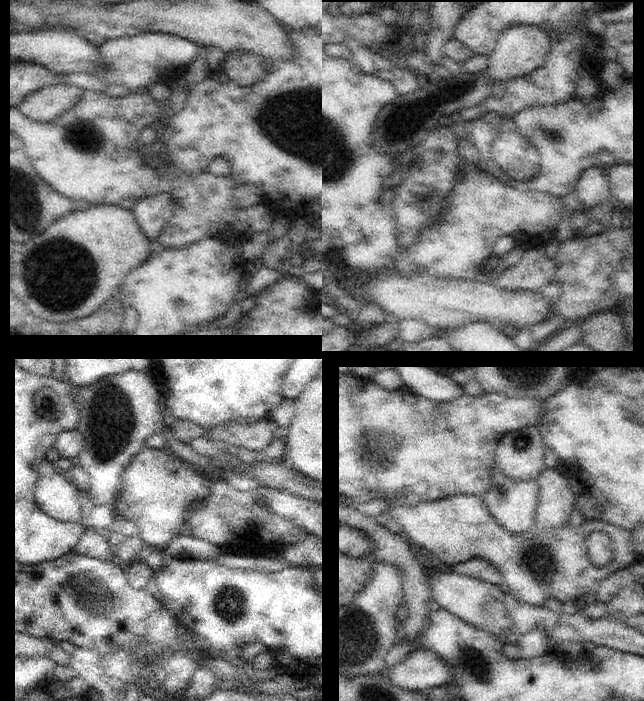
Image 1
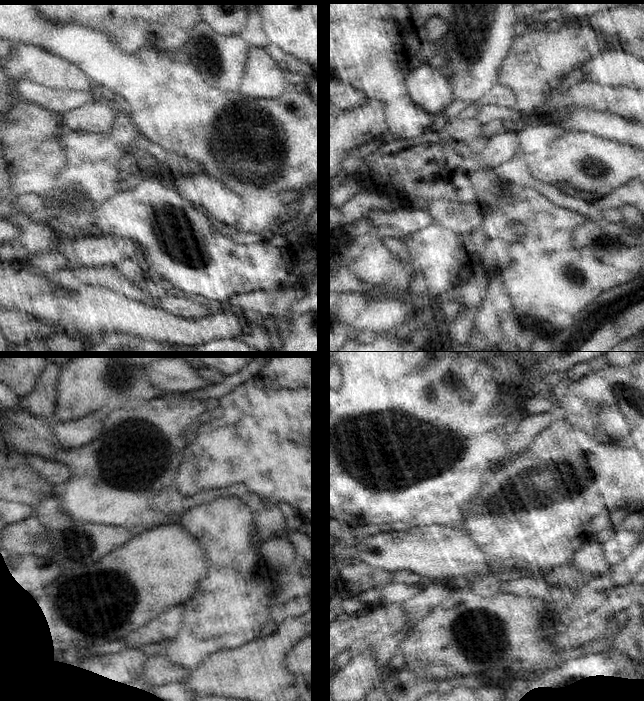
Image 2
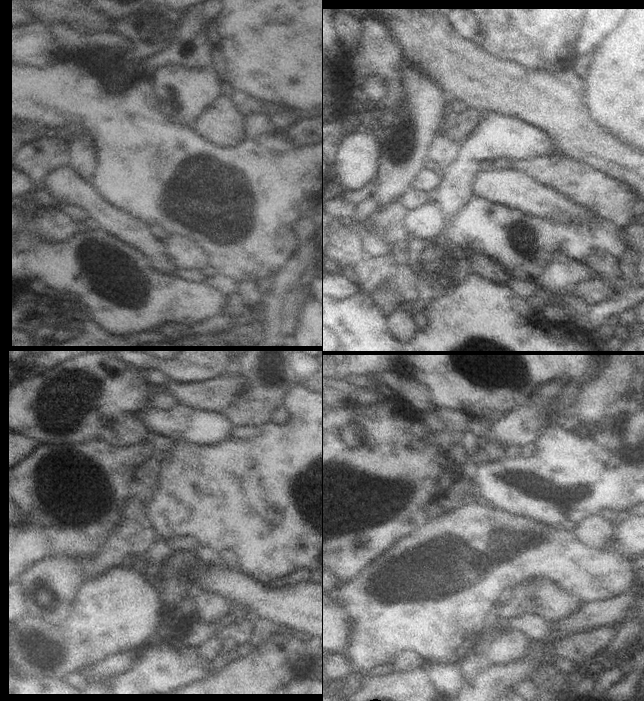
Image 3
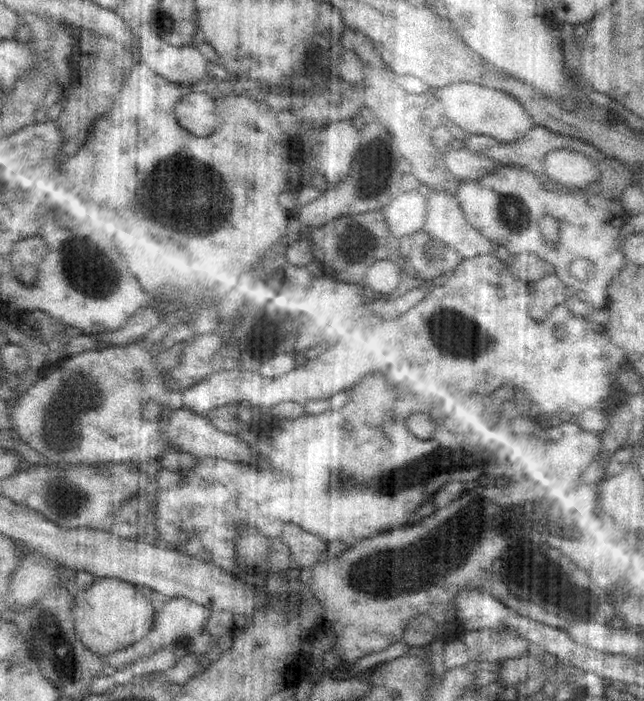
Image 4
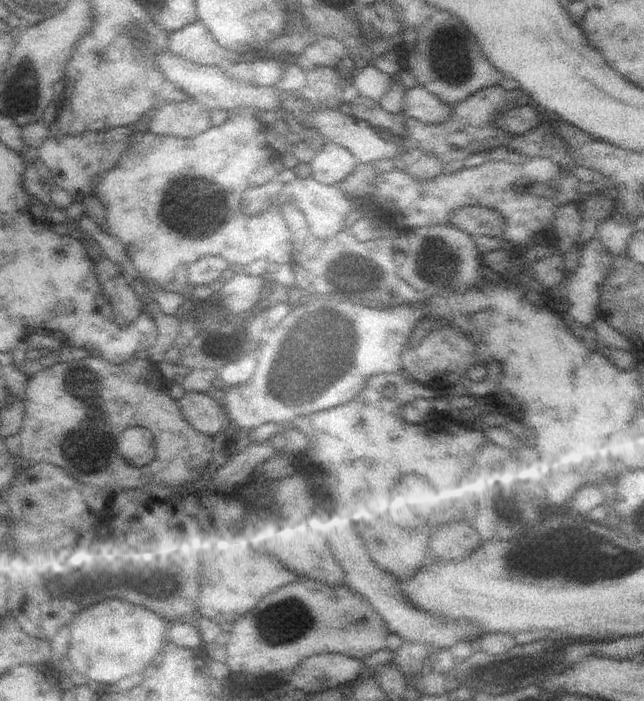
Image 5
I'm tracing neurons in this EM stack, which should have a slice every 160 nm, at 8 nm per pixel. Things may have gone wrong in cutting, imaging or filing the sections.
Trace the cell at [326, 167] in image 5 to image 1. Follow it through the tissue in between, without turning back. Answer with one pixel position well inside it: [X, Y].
[61, 501]

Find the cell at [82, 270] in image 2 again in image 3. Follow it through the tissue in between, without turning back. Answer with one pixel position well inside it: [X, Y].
[202, 361]

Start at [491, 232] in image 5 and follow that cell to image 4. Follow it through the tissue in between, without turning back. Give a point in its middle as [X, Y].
[412, 118]

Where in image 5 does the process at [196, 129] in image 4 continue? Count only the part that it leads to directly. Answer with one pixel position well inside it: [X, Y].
[186, 119]

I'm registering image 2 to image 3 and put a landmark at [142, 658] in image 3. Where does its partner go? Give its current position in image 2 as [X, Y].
[190, 617]

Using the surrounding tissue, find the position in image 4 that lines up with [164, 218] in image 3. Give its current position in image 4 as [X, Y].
[139, 210]

